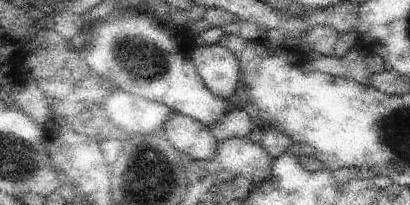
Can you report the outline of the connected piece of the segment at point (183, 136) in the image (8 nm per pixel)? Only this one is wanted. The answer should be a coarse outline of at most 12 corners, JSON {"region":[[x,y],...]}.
{"region":[[173,112],[165,137],[193,160],[210,159],[218,141],[200,121]]}

